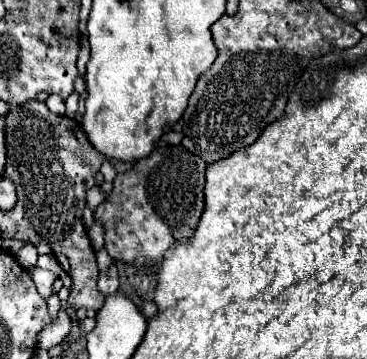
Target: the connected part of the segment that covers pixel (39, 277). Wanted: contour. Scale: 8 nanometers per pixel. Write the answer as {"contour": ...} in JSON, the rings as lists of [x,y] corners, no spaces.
{"contour":[[[33,267],[29,269],[31,271],[31,277],[37,285],[37,291],[41,293],[43,299],[49,299],[53,295],[53,283],[55,283],[55,275],[51,271],[45,271],[45,269],[39,269],[39,267]]]}

